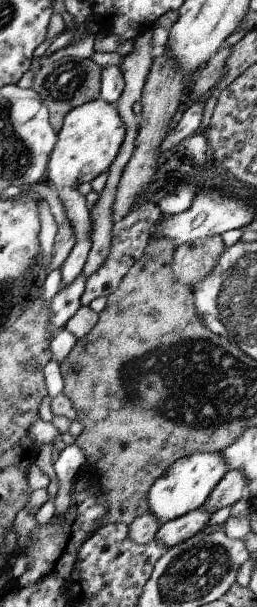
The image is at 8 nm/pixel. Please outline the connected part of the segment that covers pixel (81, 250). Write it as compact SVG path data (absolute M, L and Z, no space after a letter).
M100 97L75 107L66 114L62 123L63 126L58 132L57 147L53 149L49 171L46 172L47 183L54 187L59 196L75 235L74 247L61 265L61 288L83 273L92 248L91 211L87 209L86 197L80 193L79 188L112 167L113 161L117 159L124 146L126 133L125 122L118 113L117 104L108 103Z

